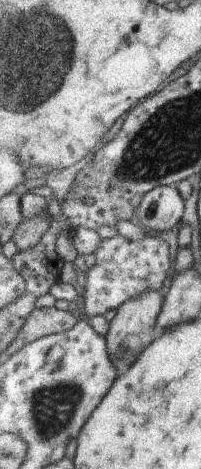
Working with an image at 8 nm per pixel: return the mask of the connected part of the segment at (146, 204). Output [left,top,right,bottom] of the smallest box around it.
[136,186,184,233]

